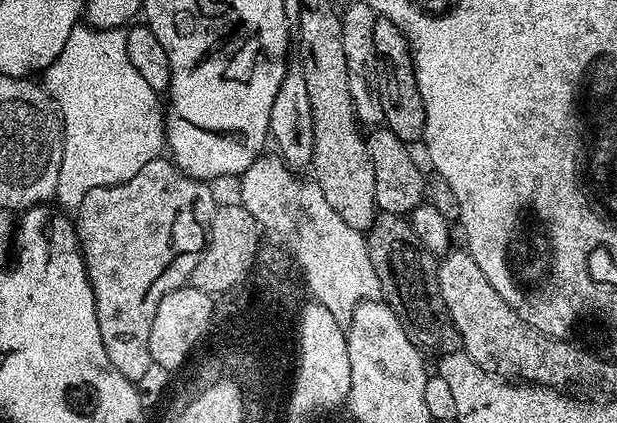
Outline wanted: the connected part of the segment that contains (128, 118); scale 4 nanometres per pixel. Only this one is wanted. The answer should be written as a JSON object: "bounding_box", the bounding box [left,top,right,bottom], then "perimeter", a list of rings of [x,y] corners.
{"bounding_box":[44,23,166,210],"perimeter":[[[85,23],[75,25],[64,43],[64,51],[44,71],[44,88],[62,115],[62,162],[56,201],[63,210],[77,210],[78,204],[92,187],[119,185],[147,163],[163,156],[166,144],[164,105],[160,95],[132,67],[122,29],[95,29]]]}

